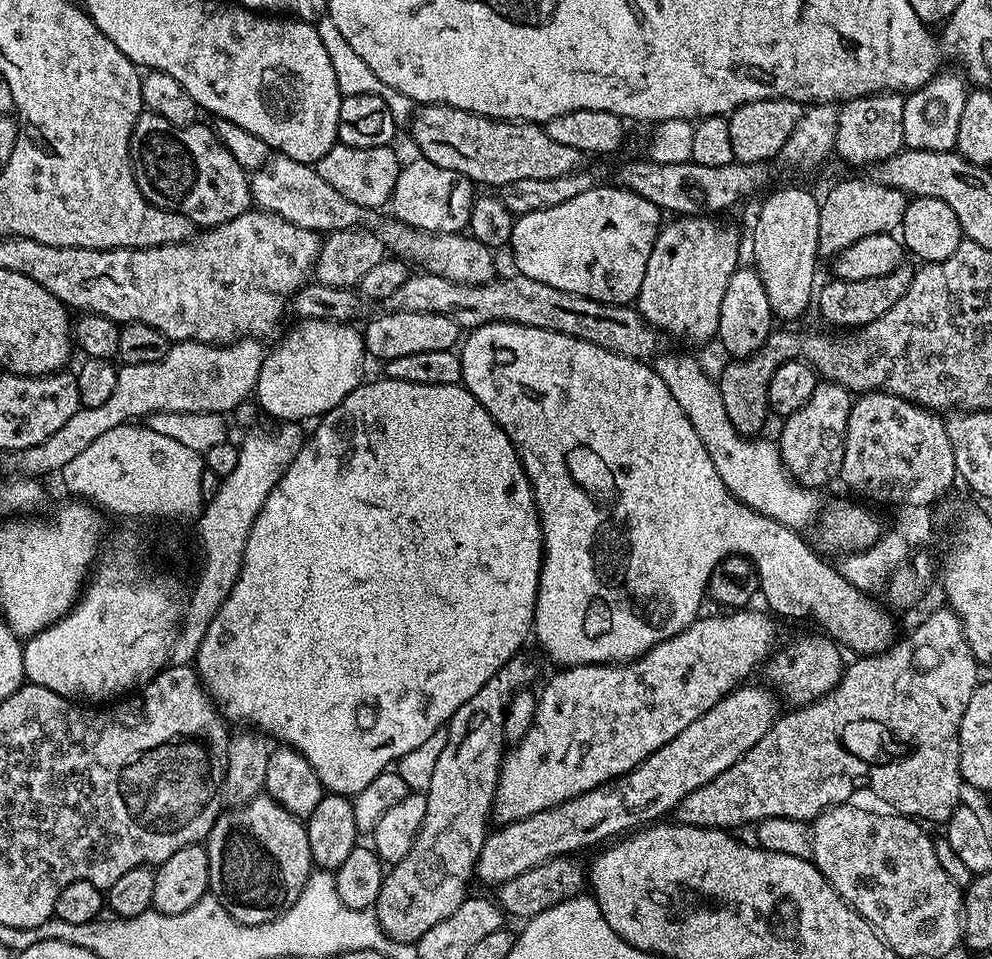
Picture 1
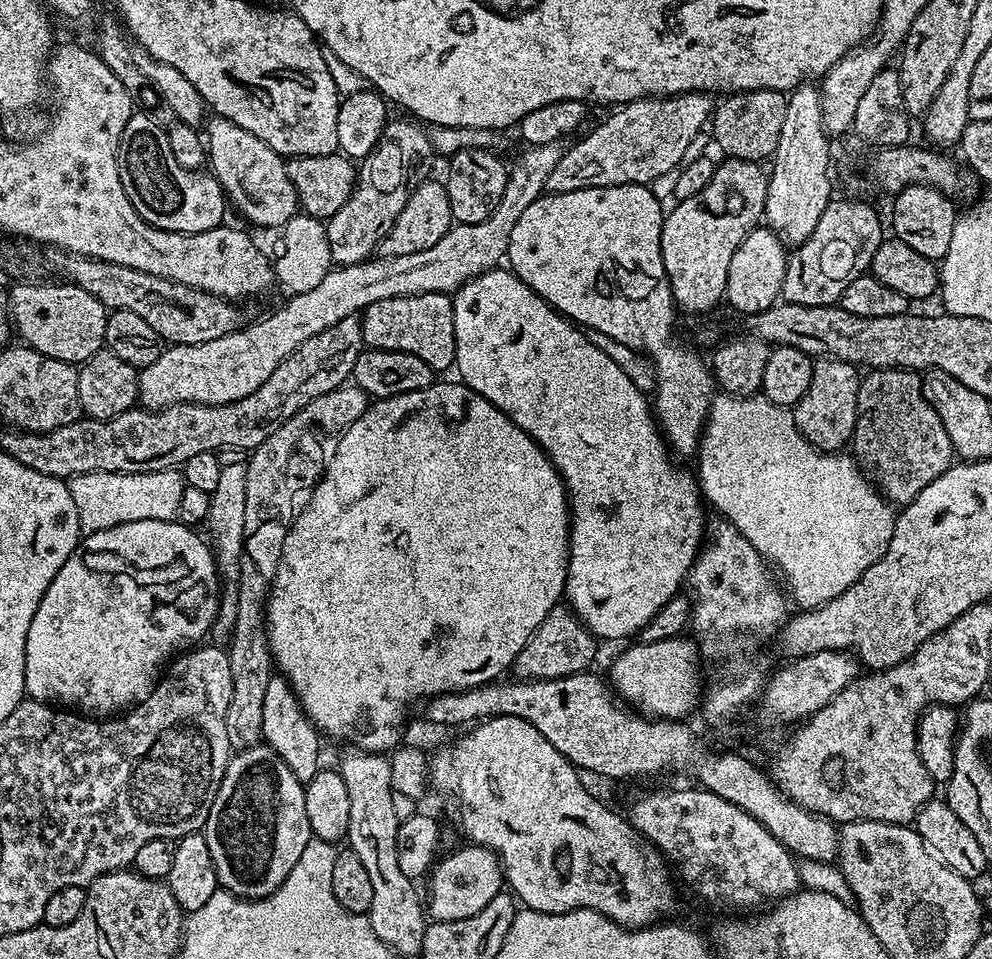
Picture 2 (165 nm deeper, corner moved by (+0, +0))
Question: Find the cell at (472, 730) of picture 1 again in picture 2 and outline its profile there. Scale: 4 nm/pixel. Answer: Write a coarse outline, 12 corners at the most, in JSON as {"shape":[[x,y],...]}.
{"shape":[[567,605],[550,614],[511,666],[519,680],[587,671],[598,642]]}

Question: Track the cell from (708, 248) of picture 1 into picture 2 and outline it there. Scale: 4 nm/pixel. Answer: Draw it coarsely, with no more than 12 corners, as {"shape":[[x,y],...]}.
{"shape":[[724,158],[662,226],[676,307],[726,296],[769,173]]}

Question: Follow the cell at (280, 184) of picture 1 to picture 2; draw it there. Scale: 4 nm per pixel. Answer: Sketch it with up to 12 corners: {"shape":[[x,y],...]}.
{"shape":[[213,115],[211,175],[250,223],[282,229],[300,208],[285,157]]}

